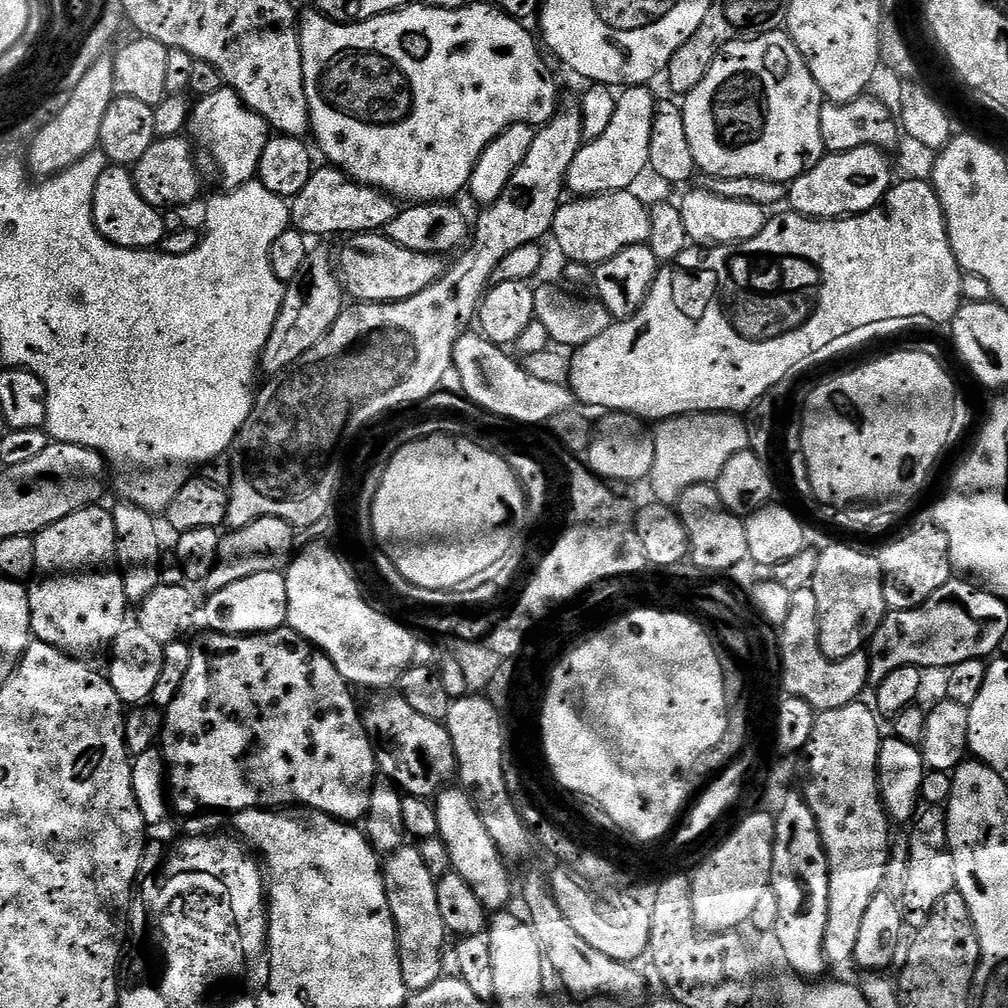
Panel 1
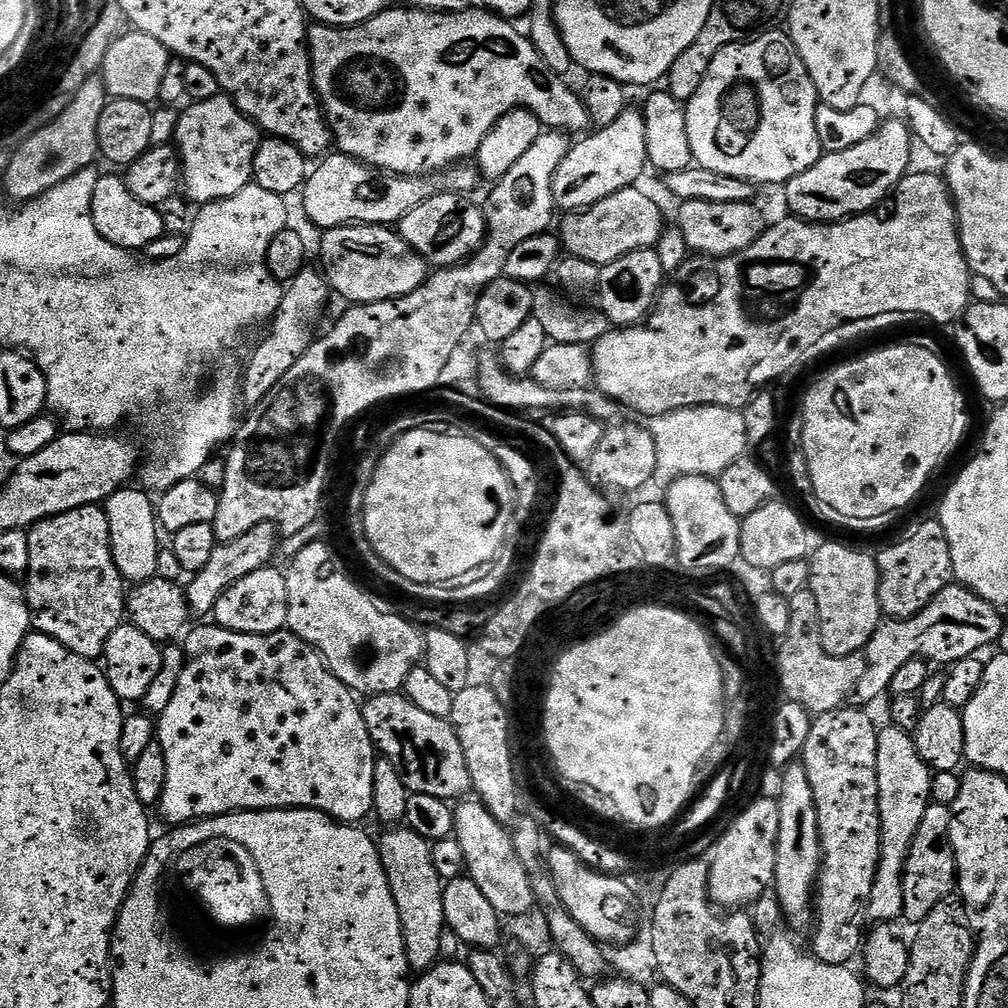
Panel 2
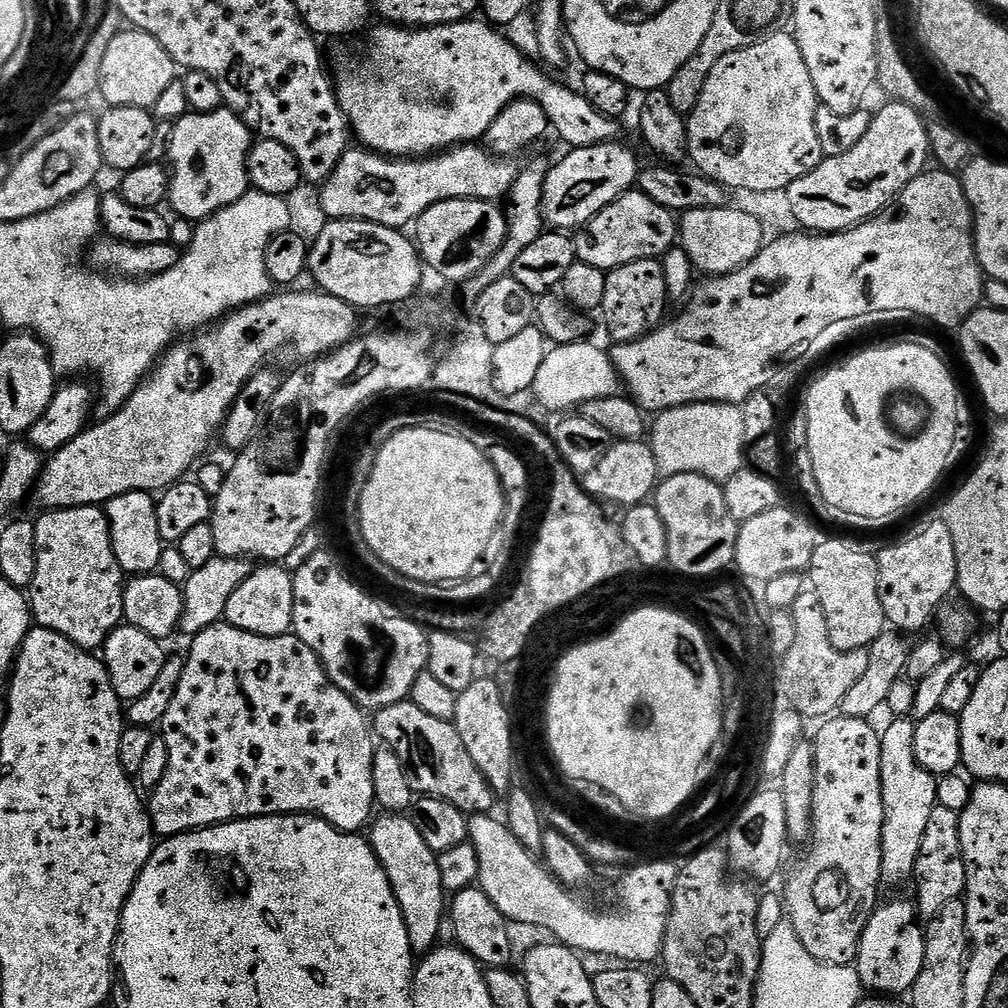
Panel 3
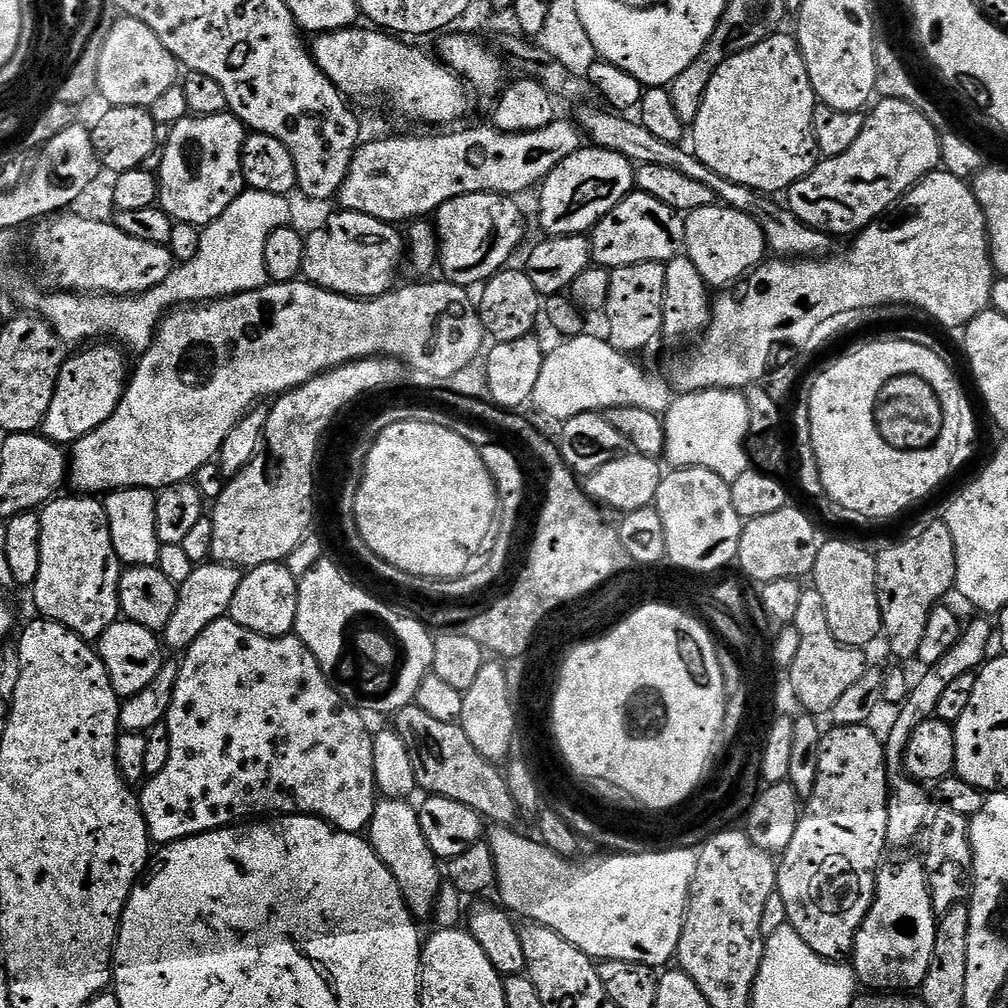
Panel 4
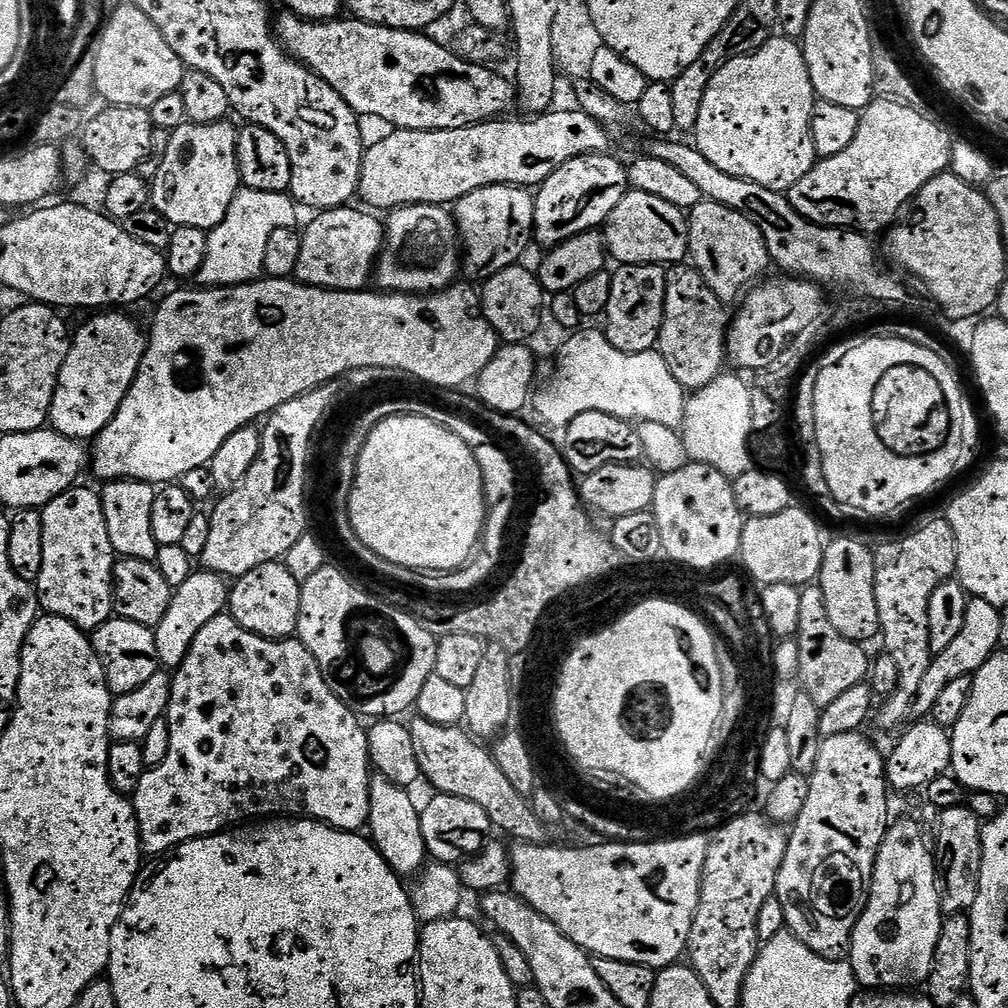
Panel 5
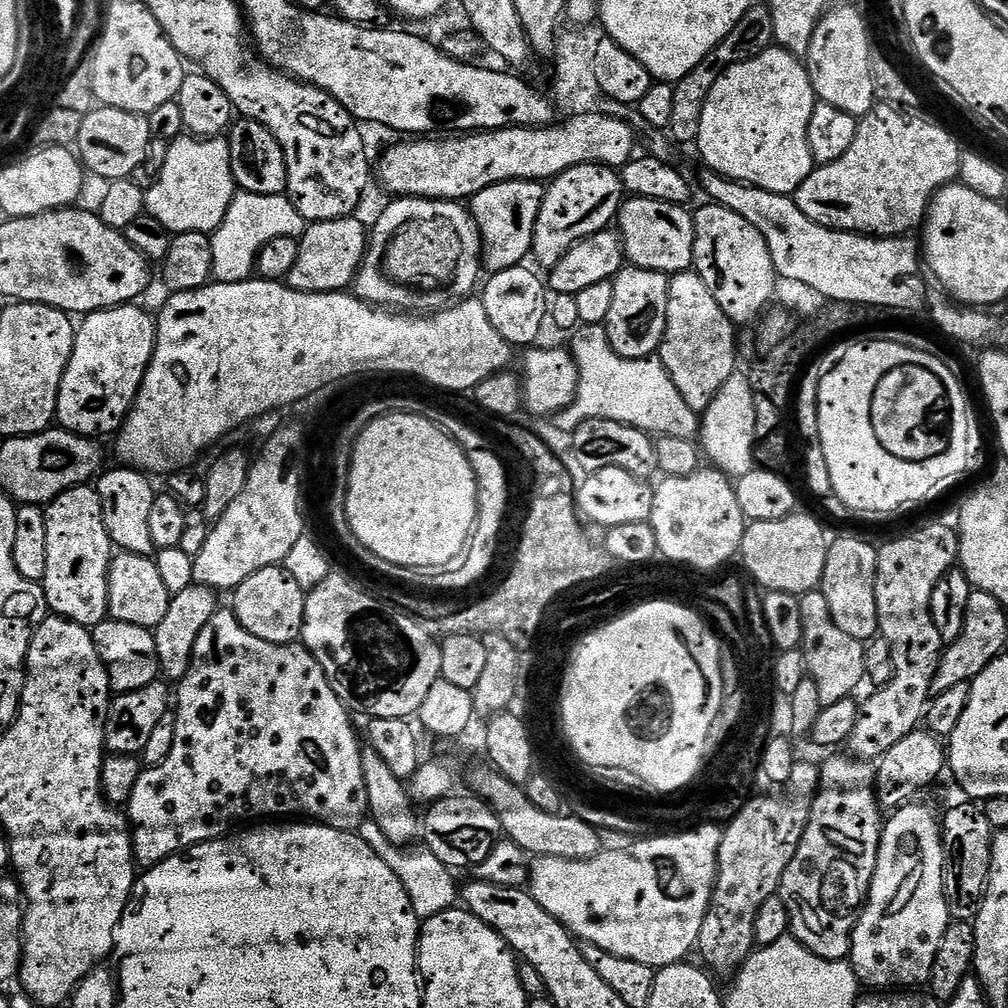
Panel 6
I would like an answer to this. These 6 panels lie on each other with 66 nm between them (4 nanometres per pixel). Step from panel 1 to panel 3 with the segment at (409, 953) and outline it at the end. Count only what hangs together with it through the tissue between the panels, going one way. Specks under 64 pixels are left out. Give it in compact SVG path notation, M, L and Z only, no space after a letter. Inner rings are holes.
M384 814L381 817L380 821L377 819L371 825L372 849L382 870L386 870L386 878L394 890L394 898L398 898L413 953L427 954L437 947L438 926L446 917L446 893L442 886L442 874L438 874L437 853L426 846L411 815Z

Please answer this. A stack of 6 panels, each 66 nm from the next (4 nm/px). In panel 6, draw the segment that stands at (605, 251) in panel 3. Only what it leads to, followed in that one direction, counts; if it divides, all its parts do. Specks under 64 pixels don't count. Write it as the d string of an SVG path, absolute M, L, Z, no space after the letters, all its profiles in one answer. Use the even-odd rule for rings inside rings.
M634 196L625 199L618 213L618 231L627 263L633 268L665 274L689 271L693 267L694 216L688 210L687 207L658 202L654 198Z

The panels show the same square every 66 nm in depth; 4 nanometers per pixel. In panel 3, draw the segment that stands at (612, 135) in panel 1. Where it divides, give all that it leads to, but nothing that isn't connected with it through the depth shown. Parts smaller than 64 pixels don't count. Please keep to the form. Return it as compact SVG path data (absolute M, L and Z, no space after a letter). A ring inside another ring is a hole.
M621 142L599 144L593 148L571 149L549 167L544 183L544 218L552 230L579 230L610 202L623 196L637 183L636 156Z

